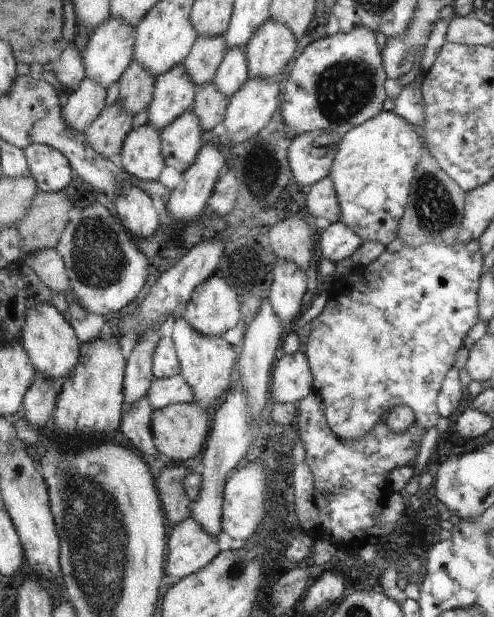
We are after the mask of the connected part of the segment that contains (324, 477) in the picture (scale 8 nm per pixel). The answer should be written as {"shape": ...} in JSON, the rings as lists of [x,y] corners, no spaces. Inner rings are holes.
{"shape":[[[311,393],[298,403],[298,415],[295,428],[300,443],[305,446],[306,463],[314,474],[315,506],[319,508],[319,539],[337,546],[337,548],[363,548],[371,536],[369,530],[379,526],[379,512],[384,499],[392,494],[389,488],[389,472],[397,466],[413,465],[421,446],[421,438],[427,430],[417,422],[403,434],[395,434],[387,419],[379,420],[375,428],[351,442],[343,442],[327,424],[326,408],[319,393]]]}

